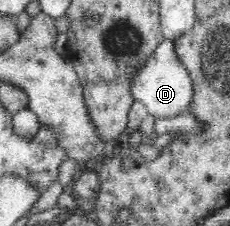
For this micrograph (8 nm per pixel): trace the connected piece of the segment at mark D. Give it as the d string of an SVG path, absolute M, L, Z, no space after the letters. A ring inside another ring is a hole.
M165 39L155 48L146 63L132 76L129 92L135 101L142 102L149 114L157 119L171 119L187 111L192 98L192 81L174 52L173 41Z

